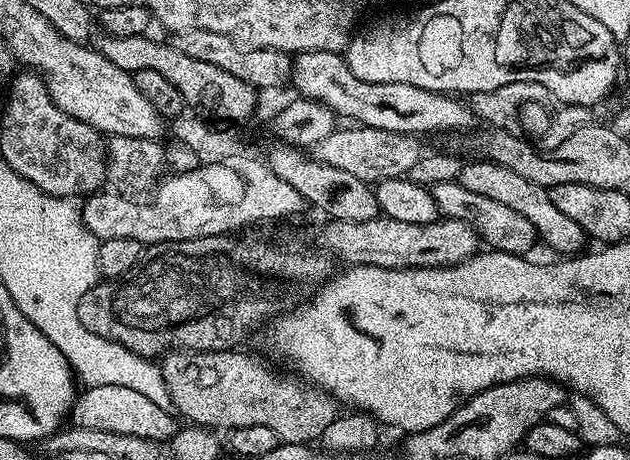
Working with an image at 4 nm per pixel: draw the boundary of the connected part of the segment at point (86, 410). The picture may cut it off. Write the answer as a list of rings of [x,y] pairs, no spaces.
[[[126,386],[84,387],[75,397],[69,417],[70,423],[76,428],[113,430],[113,434],[134,434],[137,438],[160,442],[170,441],[174,437],[177,431],[174,419],[176,417],[168,409],[156,406],[150,398],[145,398],[145,394]]]

